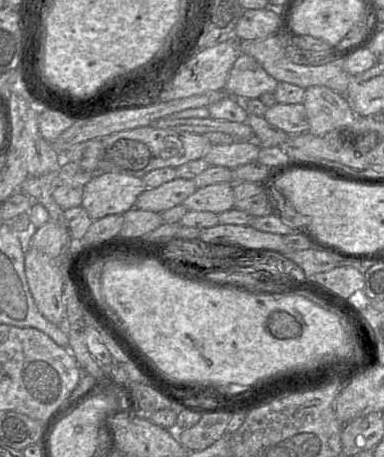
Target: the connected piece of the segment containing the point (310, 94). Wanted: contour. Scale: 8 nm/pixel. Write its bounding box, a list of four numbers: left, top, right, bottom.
[303,86,357,136]

